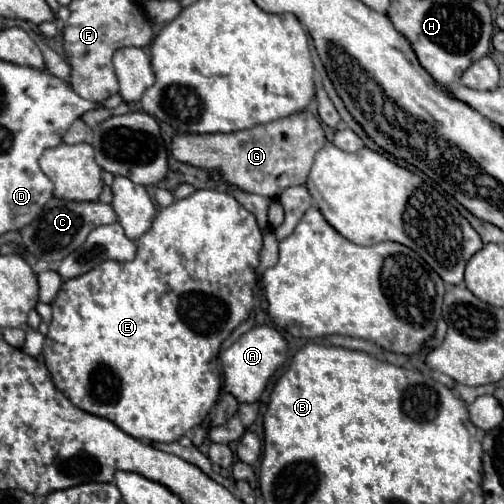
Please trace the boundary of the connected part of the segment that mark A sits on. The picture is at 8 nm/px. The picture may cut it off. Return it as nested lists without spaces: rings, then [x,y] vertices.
[[[270,325],[252,327],[220,355],[224,391],[234,395],[238,403],[256,403],[260,399],[268,379],[284,363],[286,355],[288,355],[288,343],[274,327],[270,327]]]

